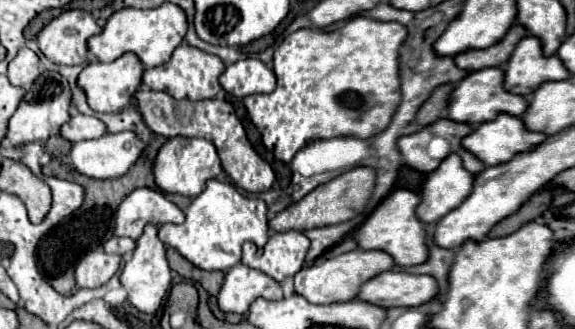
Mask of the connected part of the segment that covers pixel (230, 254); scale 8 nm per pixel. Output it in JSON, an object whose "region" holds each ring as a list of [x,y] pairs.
{"region":[[[209,180],[205,190],[191,202],[185,210],[183,224],[163,224],[159,226],[159,240],[165,246],[175,248],[183,258],[203,270],[229,270],[237,262],[241,262],[241,246],[243,242],[253,242],[263,250],[269,238],[267,224],[267,206],[261,198],[243,196],[233,184]]]}

